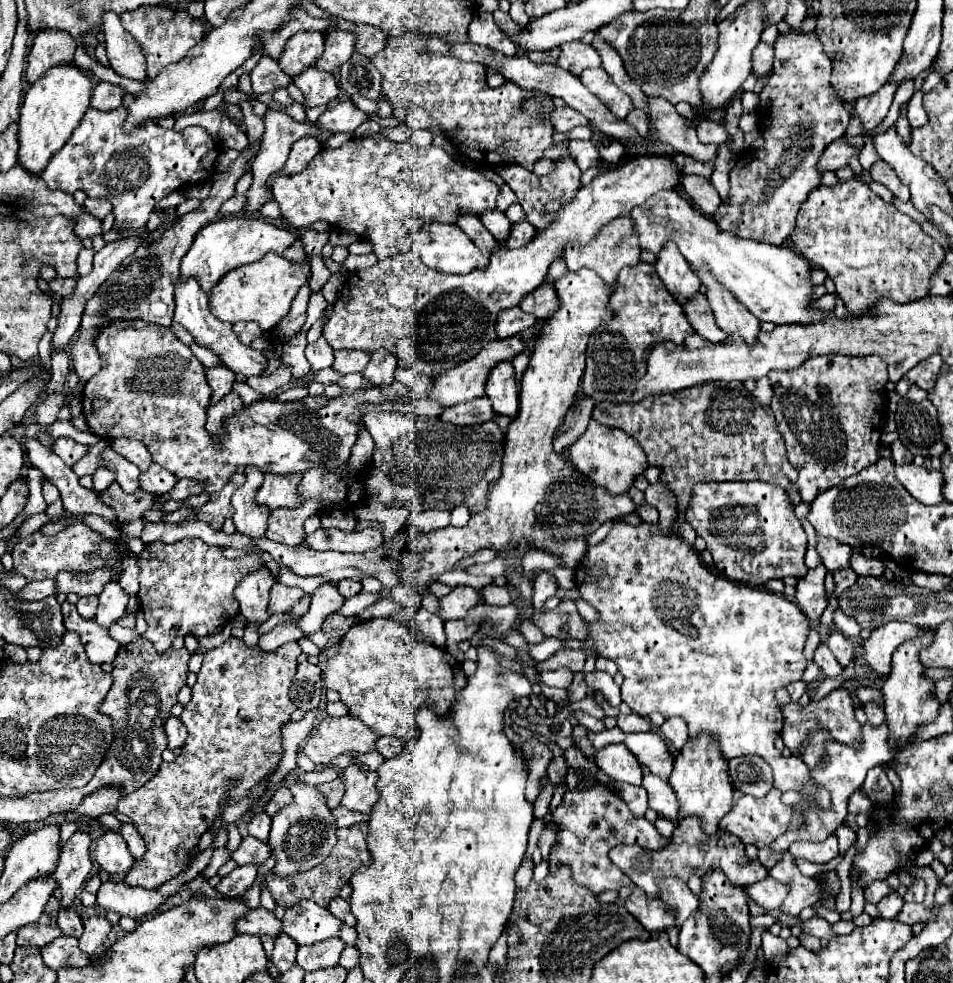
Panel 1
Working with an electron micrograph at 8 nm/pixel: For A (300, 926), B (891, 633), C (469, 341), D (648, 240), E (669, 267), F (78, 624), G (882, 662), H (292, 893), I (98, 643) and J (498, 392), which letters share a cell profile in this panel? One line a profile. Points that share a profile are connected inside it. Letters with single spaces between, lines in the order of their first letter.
A
B G
C
D
E
F I
H
J

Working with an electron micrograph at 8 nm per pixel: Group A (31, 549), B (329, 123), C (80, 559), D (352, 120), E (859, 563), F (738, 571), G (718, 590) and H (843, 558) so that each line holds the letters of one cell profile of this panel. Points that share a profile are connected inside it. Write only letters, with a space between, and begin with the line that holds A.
A C
B D
E
F
G
H

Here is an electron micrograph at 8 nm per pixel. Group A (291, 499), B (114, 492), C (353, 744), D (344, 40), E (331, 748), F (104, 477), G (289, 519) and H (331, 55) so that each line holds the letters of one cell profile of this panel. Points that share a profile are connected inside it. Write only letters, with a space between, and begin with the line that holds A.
A
B
C E
D H
F
G

